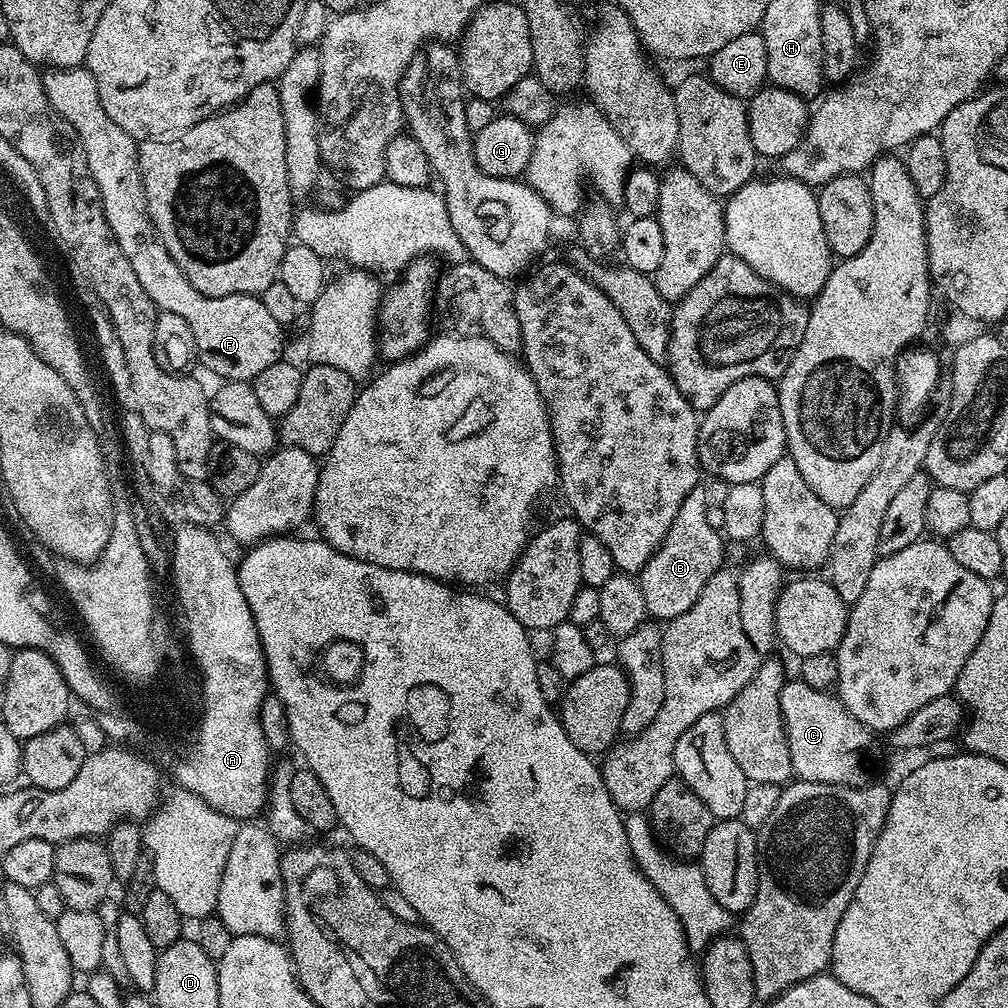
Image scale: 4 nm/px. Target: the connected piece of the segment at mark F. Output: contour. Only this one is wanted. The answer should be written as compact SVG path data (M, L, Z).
M87 67L54 68L45 71L42 79L50 106L54 106L54 110L58 110L58 114L62 114L62 118L66 118L66 122L70 122L70 126L74 126L74 130L82 142L88 163L88 172L98 186L106 222L113 234L116 235L118 246L126 254L135 277L138 278L143 290L146 290L146 294L150 296L160 312L178 314L178 318L186 318L190 330L194 333L194 346L199 363L201 365L204 363L214 375L221 376L219 379L224 382L230 380L251 382L258 374L262 374L262 370L266 370L266 366L274 366L278 363L285 355L283 332L285 329L266 310L261 297L247 296L246 294L207 296L194 290L194 286L190 286L186 274L182 274L182 270L178 270L178 262L174 262L174 258L170 258L166 246L162 246L146 206L146 194L140 173L138 141L130 134L126 134L126 130L122 130L122 126L118 126L118 122L114 122L114 118L110 118L110 114L106 114L106 110L102 110L102 98L98 98L98 86L92 75L89 74Z

